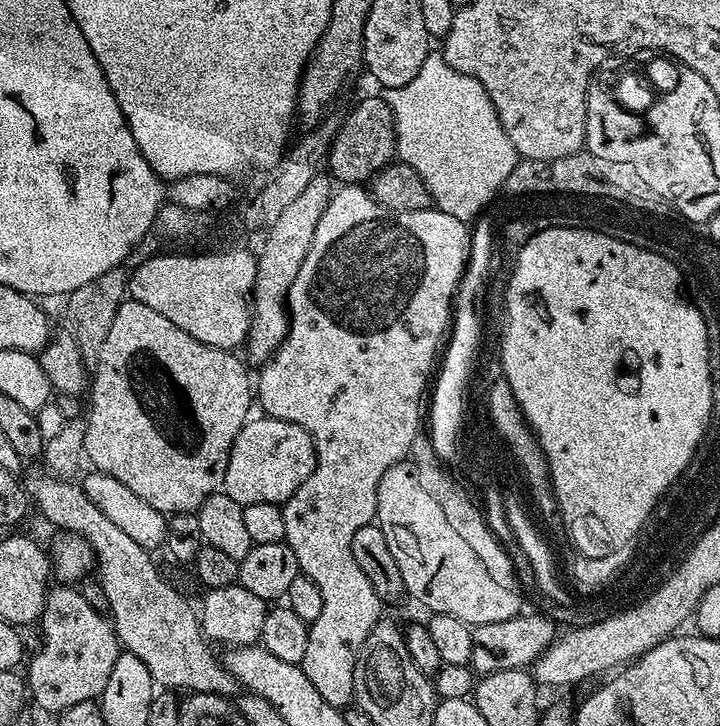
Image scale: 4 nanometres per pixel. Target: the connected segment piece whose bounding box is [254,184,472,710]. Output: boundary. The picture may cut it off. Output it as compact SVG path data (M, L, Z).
M345 184L337 187L332 193L326 210L322 210L322 218L318 218L318 230L314 230L314 242L310 242L310 250L306 250L306 258L302 258L302 266L298 269L294 284L289 288L286 305L290 319L286 338L275 355L259 369L261 370L260 380L258 376L254 384L258 408L264 411L261 413L265 417L294 422L294 426L302 426L302 430L312 435L314 442L316 465L310 478L306 478L306 482L302 482L302 486L298 486L296 493L282 505L286 518L284 539L290 546L290 550L294 550L294 558L298 558L298 566L303 576L310 578L322 594L322 611L318 613L318 618L314 618L314 622L308 626L303 670L306 678L310 678L314 690L318 690L318 694L322 694L322 698L326 698L330 706L341 710L353 703L356 659L362 650L362 642L366 642L370 630L382 616L380 612L382 602L378 594L374 594L374 586L370 586L370 578L366 578L366 574L362 574L362 569L358 567L358 562L354 562L354 550L350 550L350 542L357 530L362 530L362 526L376 520L376 495L378 482L382 482L382 474L386 474L390 466L401 463L413 451L412 443L415 442L416 435L420 432L420 407L422 409L425 407L426 393L429 391L430 381L433 379L434 369L437 367L438 357L442 352L442 345L449 335L450 321L453 318L453 300L456 298L456 290L467 269L471 249L472 232L469 225L465 221L440 211L435 206L429 206L417 212L395 212L377 202L367 187L359 184Z

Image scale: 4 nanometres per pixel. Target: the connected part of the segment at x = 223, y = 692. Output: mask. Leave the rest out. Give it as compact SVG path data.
M51 474L43 475L27 481L26 491L31 503L54 527L84 537L92 548L98 572L100 568L98 583L109 599L108 612L123 651L142 658L153 681L161 689L185 688L183 691L188 694L213 692L225 698L241 695L240 684L208 650L210 644L200 631L197 609L193 605L191 608L187 600L164 581L152 561L153 553L118 530L118 526L114 526L114 522L110 522L110 518L106 518L90 498L86 498L79 483Z

